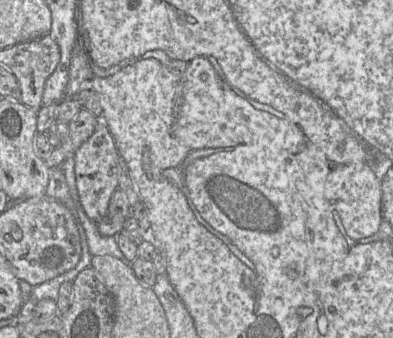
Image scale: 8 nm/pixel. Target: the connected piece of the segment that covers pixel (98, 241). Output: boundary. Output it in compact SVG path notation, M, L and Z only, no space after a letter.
M73 202L70 210L79 227L84 231L88 252L95 255L112 256L120 260L126 260L123 253L120 251L114 236L102 236L96 226L96 221L90 220L85 214L81 205Z

